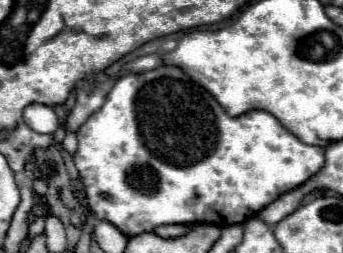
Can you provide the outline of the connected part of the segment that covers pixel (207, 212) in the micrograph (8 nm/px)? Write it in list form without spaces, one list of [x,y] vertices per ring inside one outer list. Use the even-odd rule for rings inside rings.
[[[161,65],[161,67],[153,69],[153,71],[129,73],[129,75],[121,77],[115,83],[115,87],[109,91],[109,95],[105,97],[103,107],[99,111],[95,111],[79,127],[77,141],[79,141],[79,149],[77,149],[75,157],[73,157],[73,161],[75,161],[75,167],[79,171],[81,181],[85,185],[85,195],[87,195],[87,203],[89,203],[91,211],[95,213],[97,219],[105,219],[105,221],[113,223],[127,237],[147,233],[147,231],[153,231],[159,225],[171,225],[171,223],[179,223],[179,225],[215,223],[217,227],[243,223],[245,219],[257,215],[261,209],[265,209],[269,203],[273,203],[283,193],[287,193],[287,191],[299,187],[301,183],[305,183],[311,175],[315,175],[323,167],[323,161],[325,161],[321,147],[313,147],[313,145],[307,145],[307,143],[299,141],[285,127],[281,127],[281,123],[267,111],[247,111],[247,113],[243,113],[239,117],[229,117],[223,111],[223,107],[215,101],[215,97],[211,93],[207,93],[201,85],[191,81],[191,77],[177,65]]]

